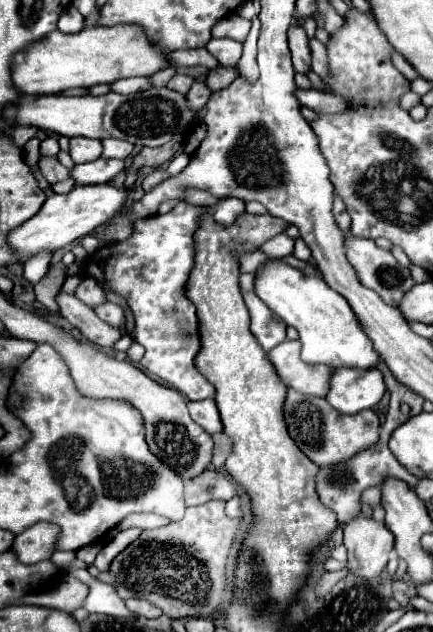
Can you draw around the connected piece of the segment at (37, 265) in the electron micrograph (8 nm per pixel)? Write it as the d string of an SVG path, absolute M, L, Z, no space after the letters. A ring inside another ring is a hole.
M43 250L36 253L36 255L26 263L26 279L28 279L30 283L38 283L38 281L46 275L46 271L48 271L48 267L50 267L51 264L52 256L52 252Z

